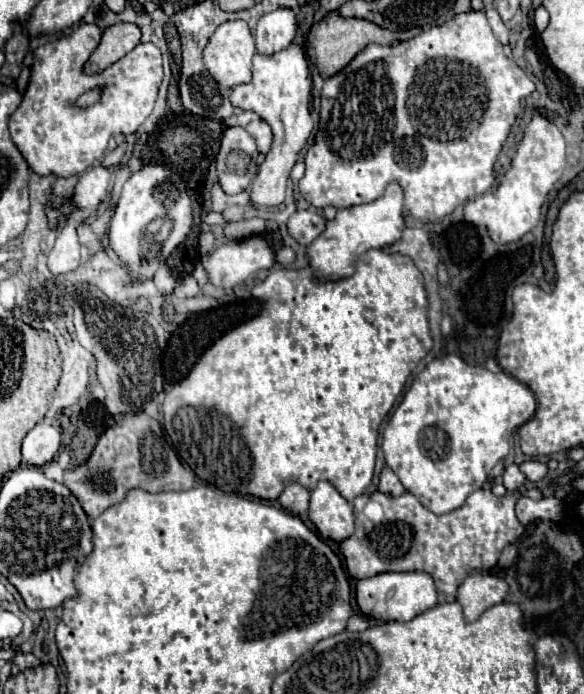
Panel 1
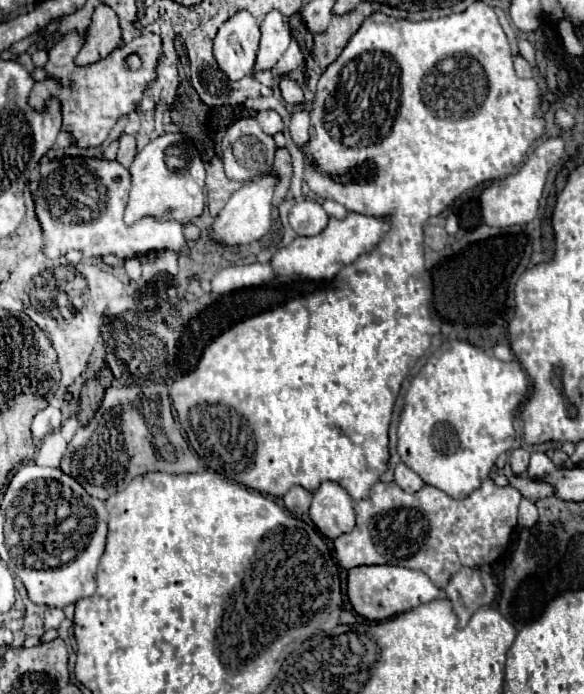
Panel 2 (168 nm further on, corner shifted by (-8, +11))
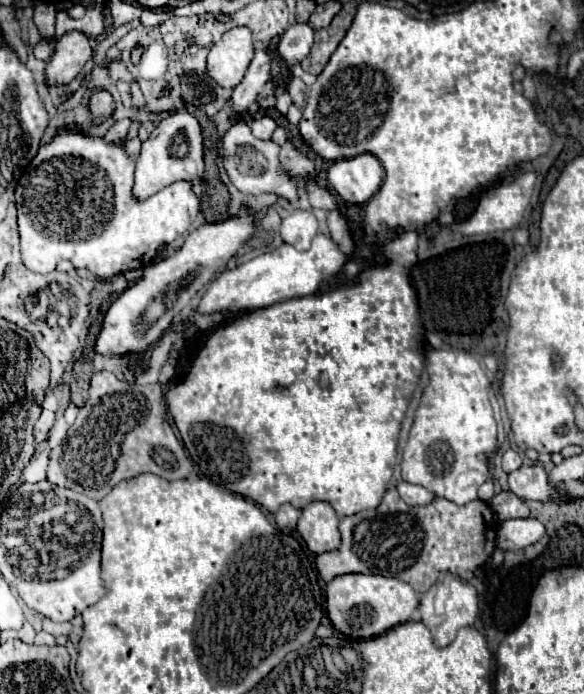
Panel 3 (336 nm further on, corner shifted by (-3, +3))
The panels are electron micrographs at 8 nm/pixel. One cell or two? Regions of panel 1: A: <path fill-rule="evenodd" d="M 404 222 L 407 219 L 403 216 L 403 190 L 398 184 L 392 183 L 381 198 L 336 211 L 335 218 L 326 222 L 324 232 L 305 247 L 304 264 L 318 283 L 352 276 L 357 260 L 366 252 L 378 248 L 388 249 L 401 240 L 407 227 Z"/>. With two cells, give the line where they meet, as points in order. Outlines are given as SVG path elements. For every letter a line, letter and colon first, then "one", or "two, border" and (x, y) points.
A: one

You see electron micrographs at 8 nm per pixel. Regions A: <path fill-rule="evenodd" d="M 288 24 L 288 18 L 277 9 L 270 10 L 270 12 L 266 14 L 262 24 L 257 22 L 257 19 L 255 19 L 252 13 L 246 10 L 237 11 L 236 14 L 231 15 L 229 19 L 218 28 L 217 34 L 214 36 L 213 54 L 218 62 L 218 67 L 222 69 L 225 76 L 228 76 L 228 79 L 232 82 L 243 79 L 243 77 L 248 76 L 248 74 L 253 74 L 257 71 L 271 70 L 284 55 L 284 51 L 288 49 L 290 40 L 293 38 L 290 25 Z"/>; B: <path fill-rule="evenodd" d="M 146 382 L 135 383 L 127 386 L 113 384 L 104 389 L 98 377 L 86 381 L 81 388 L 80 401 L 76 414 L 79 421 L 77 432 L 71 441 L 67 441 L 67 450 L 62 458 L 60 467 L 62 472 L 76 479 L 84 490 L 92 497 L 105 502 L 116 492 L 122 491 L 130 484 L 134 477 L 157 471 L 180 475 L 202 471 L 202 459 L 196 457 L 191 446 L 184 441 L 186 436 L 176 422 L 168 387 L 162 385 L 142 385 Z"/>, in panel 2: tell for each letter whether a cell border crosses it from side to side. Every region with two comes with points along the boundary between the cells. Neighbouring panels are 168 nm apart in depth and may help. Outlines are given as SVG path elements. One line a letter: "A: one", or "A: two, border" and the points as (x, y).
A: two, border (259, 24), (260, 39), (253, 65), (254, 71)
B: two, border (107, 389), (91, 419), (86, 424), (79, 426)

